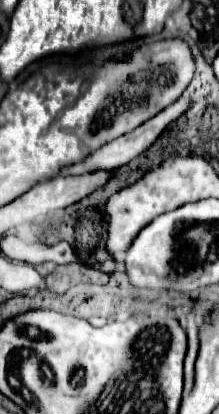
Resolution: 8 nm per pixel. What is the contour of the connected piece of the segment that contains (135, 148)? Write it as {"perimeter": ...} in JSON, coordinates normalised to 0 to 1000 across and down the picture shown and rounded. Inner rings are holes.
{"perimeter":[[[831,232],[785,256],[767,256],[731,275],[712,275],[694,290],[676,290],[667,300],[621,309],[612,319],[584,319],[584,324],[530,333],[511,348],[466,353],[457,362],[411,372],[384,391],[311,401],[292,415],[274,415],[274,425],[384,420],[384,415],[420,415],[447,406],[530,406],[530,401],[584,396],[594,386],[658,372],[721,338],[721,329],[749,319],[749,309],[767,300],[785,300],[785,290],[813,290],[831,280],[831,271],[858,261],[868,261],[868,237]]]}

